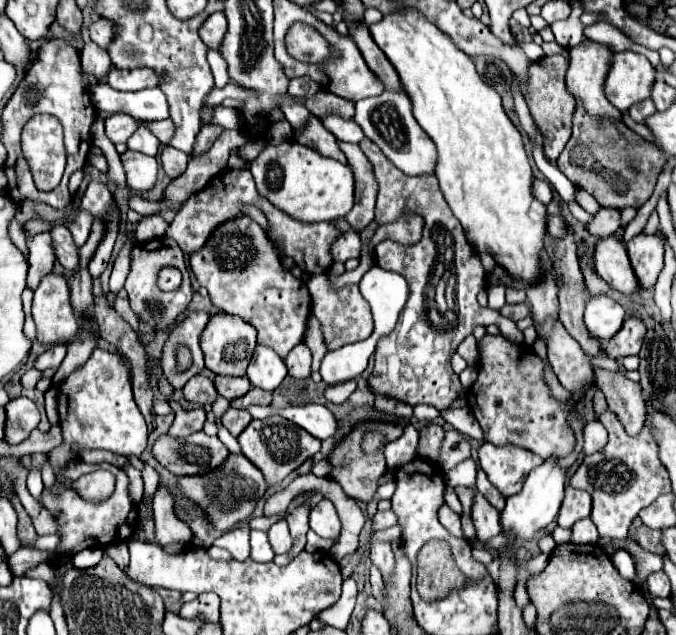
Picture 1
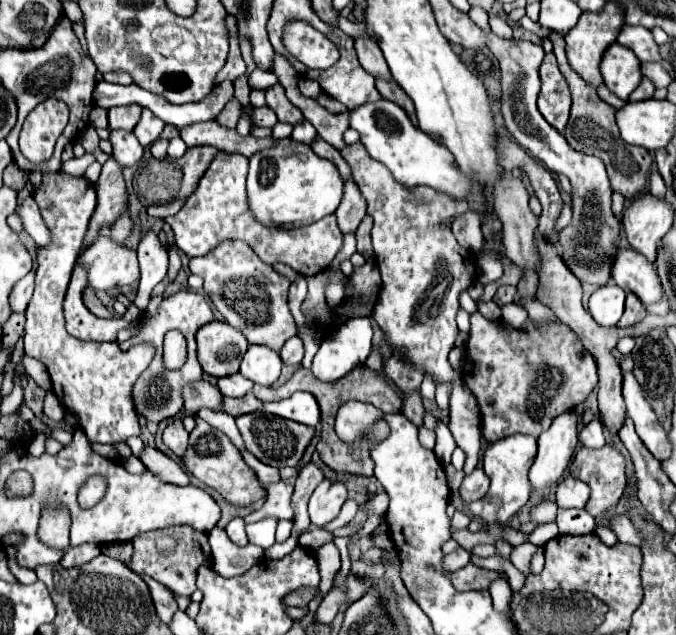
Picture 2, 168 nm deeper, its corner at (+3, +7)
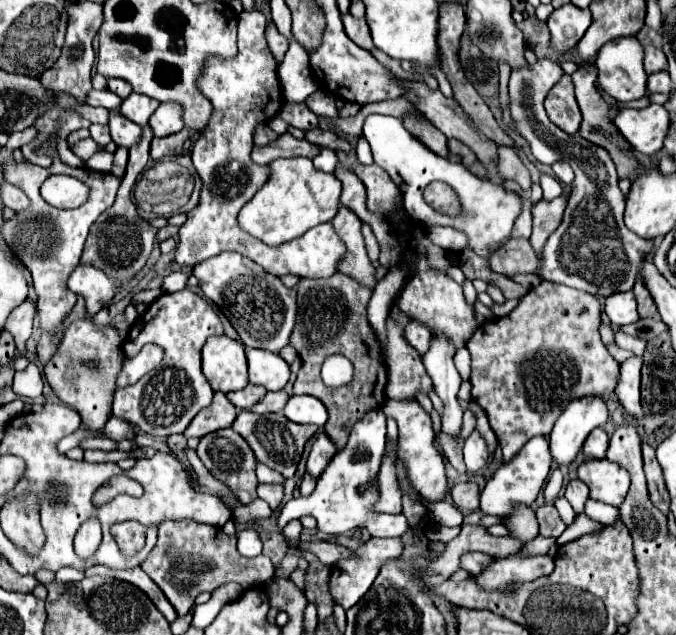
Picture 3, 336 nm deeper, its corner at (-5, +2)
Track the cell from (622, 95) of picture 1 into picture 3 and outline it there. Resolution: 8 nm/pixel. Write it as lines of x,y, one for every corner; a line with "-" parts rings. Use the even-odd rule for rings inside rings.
622,37
604,43
596,55
598,87
616,101
642,99
646,95
646,77
648,77
642,59
644,59
644,47
638,43
636,37

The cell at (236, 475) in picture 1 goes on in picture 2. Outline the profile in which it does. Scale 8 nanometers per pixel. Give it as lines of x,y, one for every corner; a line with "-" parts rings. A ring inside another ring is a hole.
278,480
274,484
268,484
266,490
268,490
268,504
276,504
276,508
278,508
276,518
292,518
294,512
290,508
290,496
292,496
294,488
290,484
284,484
282,480

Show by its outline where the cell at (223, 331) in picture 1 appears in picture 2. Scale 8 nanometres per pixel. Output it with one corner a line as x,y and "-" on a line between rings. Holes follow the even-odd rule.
222,320
204,324
196,334
196,342
202,370
216,378
236,374
248,350
246,336

